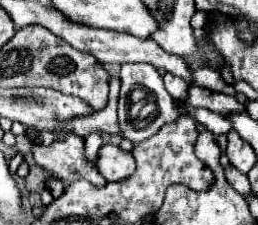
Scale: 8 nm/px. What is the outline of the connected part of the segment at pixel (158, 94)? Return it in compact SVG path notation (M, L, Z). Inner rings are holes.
M126 63L122 65L120 81L122 81L122 89L120 89L120 103L118 103L118 129L124 139L132 143L140 143L156 135L162 129L162 125L174 123L178 119L178 105L164 89L162 77L152 65Z

